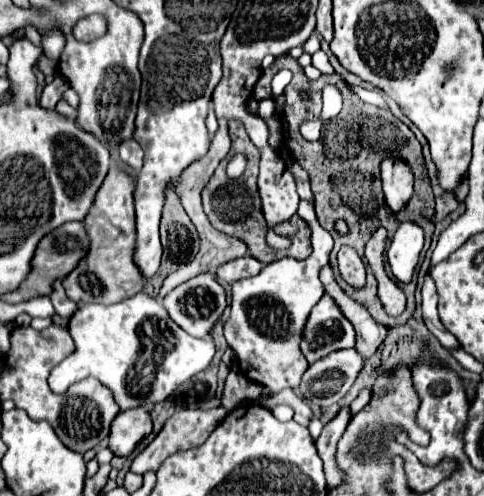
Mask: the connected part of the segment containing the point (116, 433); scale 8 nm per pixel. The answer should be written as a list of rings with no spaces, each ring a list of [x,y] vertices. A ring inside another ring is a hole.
[[[130,408],[130,412],[120,412],[112,420],[110,428],[110,450],[116,456],[128,456],[136,444],[152,432],[152,420],[146,408]]]

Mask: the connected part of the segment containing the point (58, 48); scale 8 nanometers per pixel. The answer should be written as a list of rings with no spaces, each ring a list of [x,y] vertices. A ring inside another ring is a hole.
[[[54,30],[50,34],[44,34],[42,36],[42,48],[44,48],[44,54],[50,60],[58,62],[60,60],[60,54],[62,54],[62,48],[64,48],[64,36],[58,30]]]

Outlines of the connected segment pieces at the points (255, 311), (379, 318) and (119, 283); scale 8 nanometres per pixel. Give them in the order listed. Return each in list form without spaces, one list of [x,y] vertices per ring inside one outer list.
[[[302,200],[298,216],[306,218],[310,224],[312,254],[306,260],[276,260],[264,266],[258,276],[236,282],[232,286],[230,318],[224,322],[226,342],[234,350],[242,374],[262,386],[268,386],[274,394],[284,388],[298,390],[302,372],[308,368],[308,362],[300,350],[302,328],[306,326],[310,310],[324,294],[324,284],[318,274],[320,268],[328,264],[332,252],[332,236],[318,224],[314,206]]]
[[[368,274],[366,286],[360,288],[360,290],[356,290],[354,300],[358,300],[358,302],[372,314],[372,318],[374,318],[376,322],[380,322],[380,324],[392,328],[392,326],[398,326],[398,324],[408,322],[408,318],[410,318],[412,312],[414,312],[414,290],[416,290],[416,286],[402,286],[402,290],[404,290],[404,294],[406,294],[406,298],[408,298],[408,306],[406,306],[404,314],[400,314],[400,316],[396,316],[396,318],[394,318],[394,316],[388,316],[388,314],[384,312],[380,300],[378,300],[378,294],[376,294],[376,278],[372,278],[372,274]]]
[[[112,168],[96,194],[90,214],[84,218],[86,232],[90,236],[88,256],[84,256],[76,266],[76,270],[70,272],[62,282],[66,288],[66,296],[72,302],[116,304],[144,290],[146,278],[142,278],[142,272],[138,272],[138,266],[134,264],[136,220],[134,220],[132,192],[134,192],[134,178],[122,168]]]

